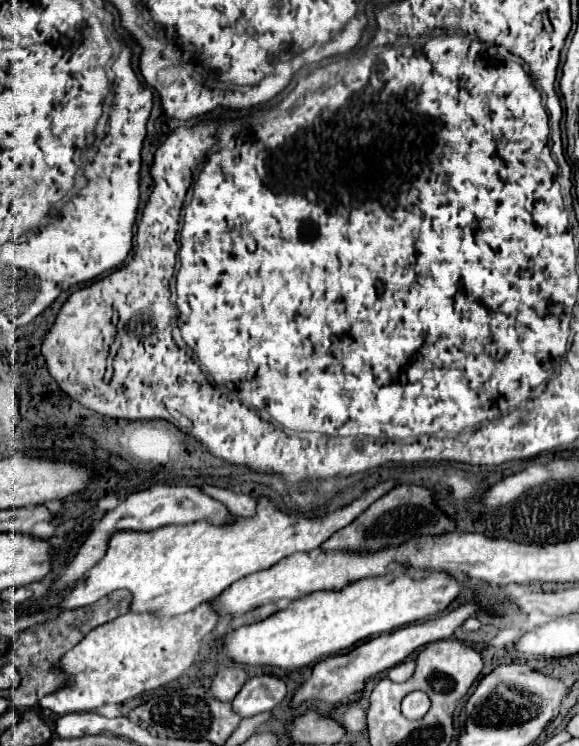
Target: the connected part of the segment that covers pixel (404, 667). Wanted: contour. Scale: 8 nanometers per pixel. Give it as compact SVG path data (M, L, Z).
M407 658L405 662L393 666L387 676L389 676L393 682L405 682L405 680L409 680L409 678L413 676L413 672L415 672L415 658Z

